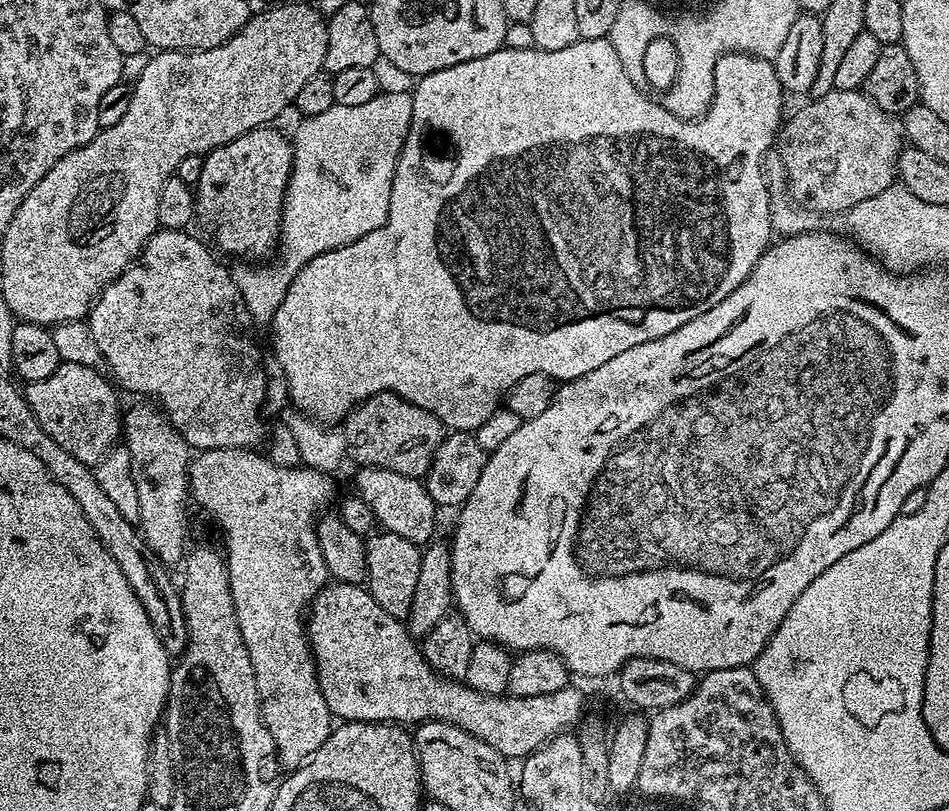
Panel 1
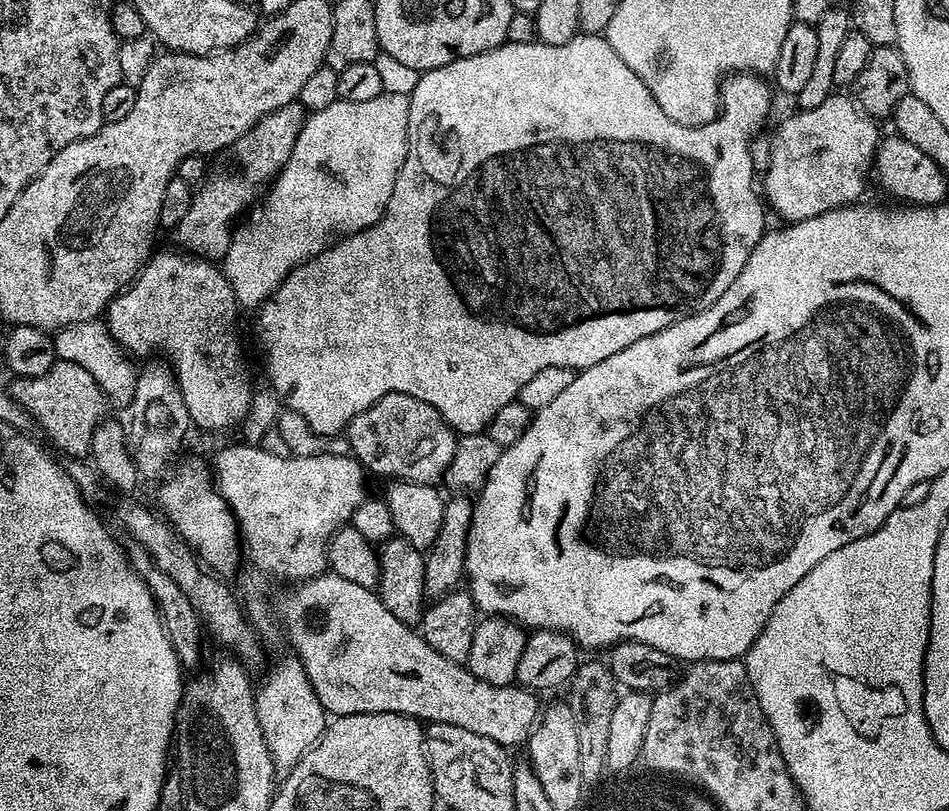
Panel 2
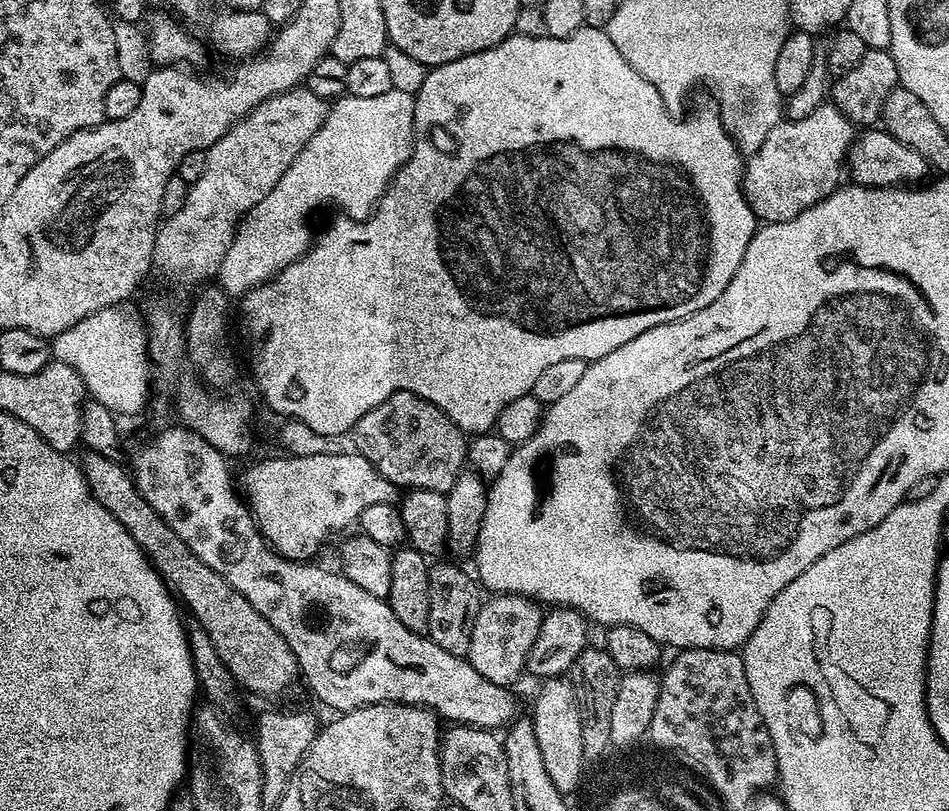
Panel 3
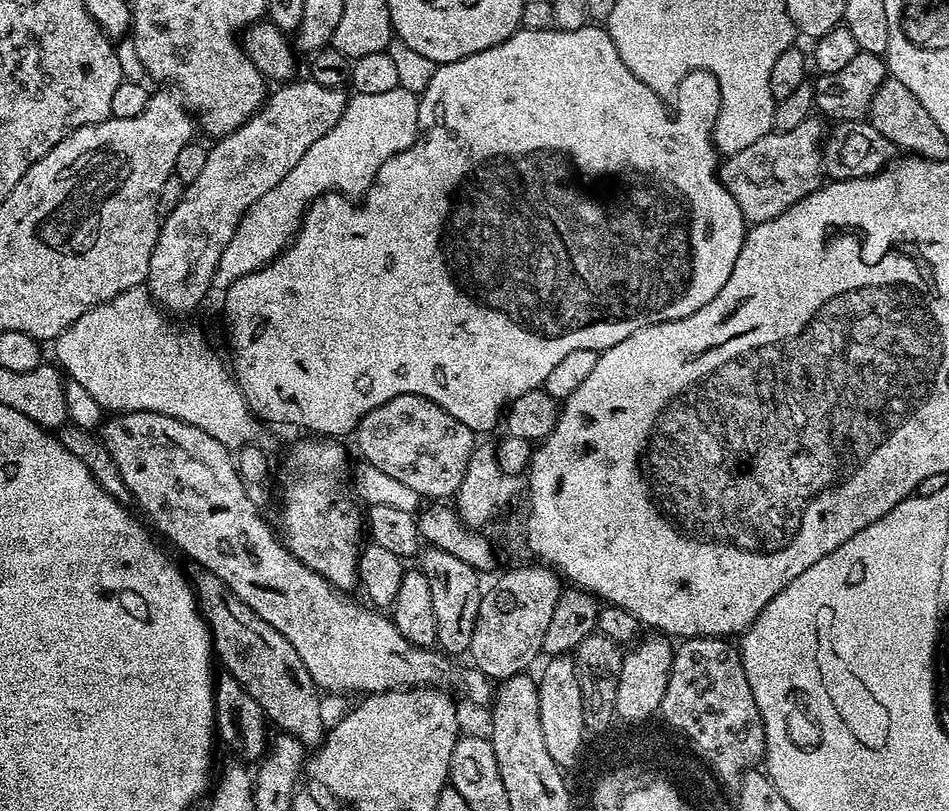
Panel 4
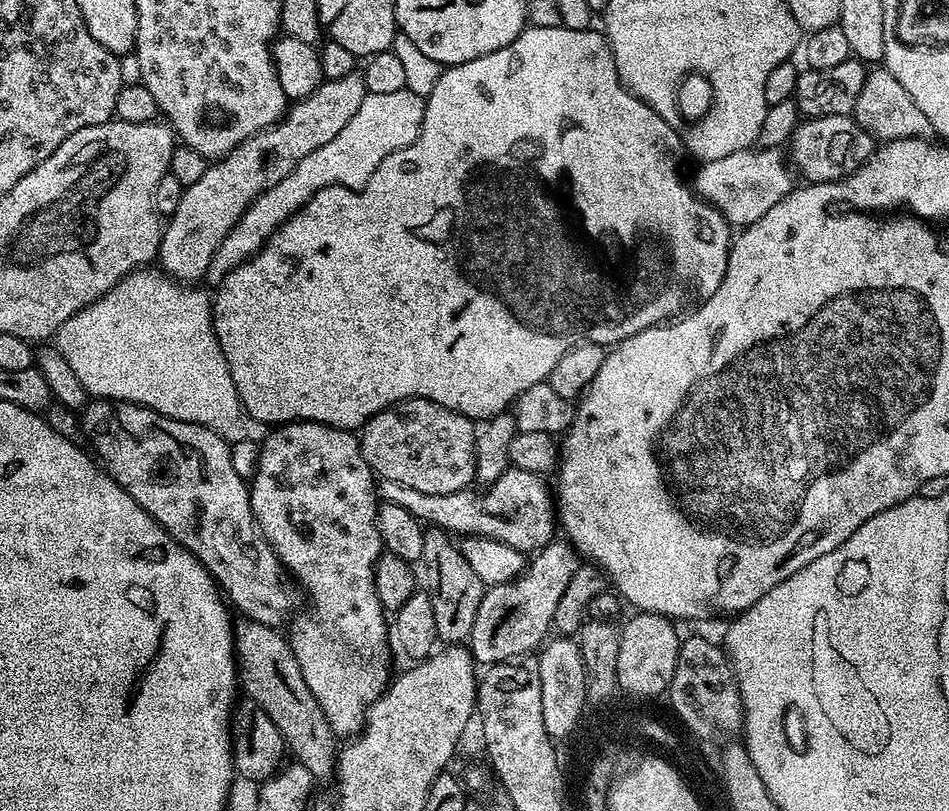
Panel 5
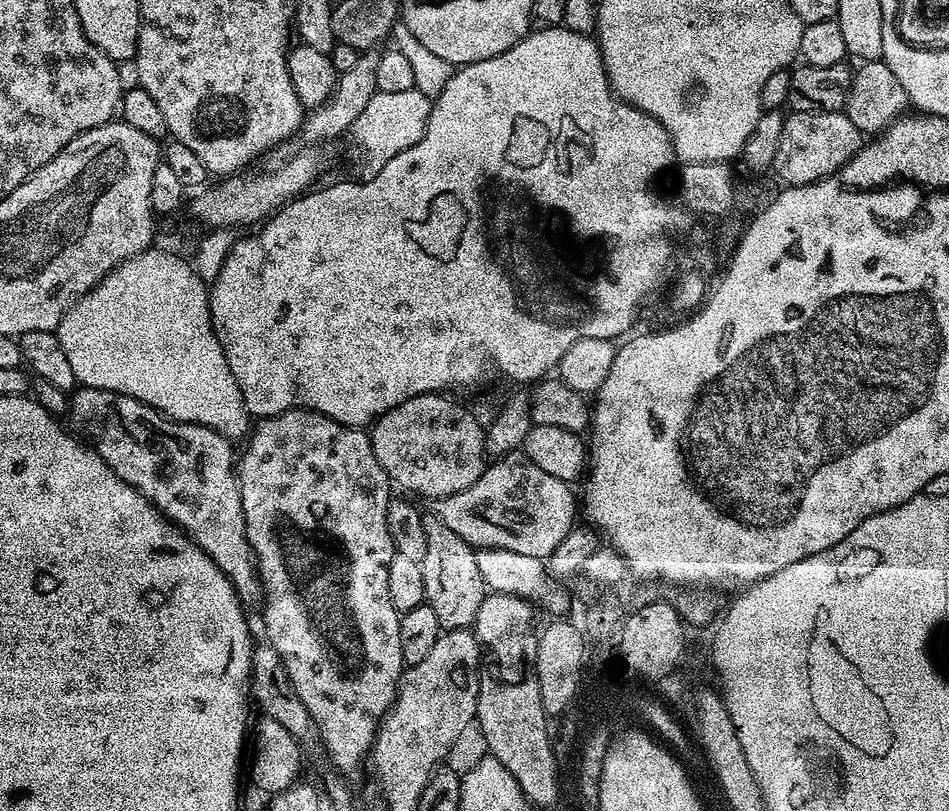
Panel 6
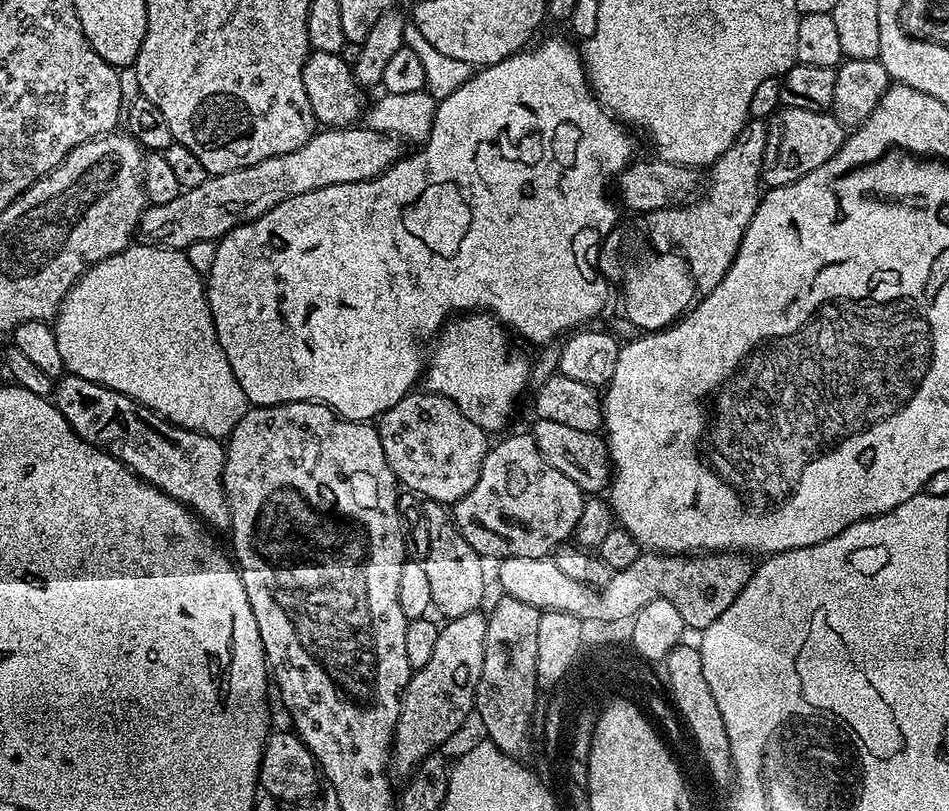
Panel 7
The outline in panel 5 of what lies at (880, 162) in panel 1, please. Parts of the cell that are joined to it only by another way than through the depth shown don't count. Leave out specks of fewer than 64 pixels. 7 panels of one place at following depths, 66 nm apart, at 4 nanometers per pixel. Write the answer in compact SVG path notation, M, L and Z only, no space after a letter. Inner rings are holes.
M753 146L738 150L734 154L726 154L726 158L705 160L696 172L695 187L699 195L723 212L729 225L753 224L774 206L778 206L778 202L782 202L782 198L789 196L793 190L794 172L785 153L784 156L782 153L780 148Z

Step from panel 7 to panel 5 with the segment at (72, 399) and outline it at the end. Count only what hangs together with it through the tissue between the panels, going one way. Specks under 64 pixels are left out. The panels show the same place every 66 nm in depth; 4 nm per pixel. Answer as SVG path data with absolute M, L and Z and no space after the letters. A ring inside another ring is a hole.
M92 398L79 417L81 433L85 437L88 435L91 451L102 461L108 475L113 476L118 486L122 486L122 490L126 490L126 494L130 494L130 498L150 513L182 547L203 562L206 571L222 589L227 603L235 611L237 608L241 617L259 624L280 626L284 619L287 621L293 615L296 596L288 589L286 569L256 526L250 488L232 461L233 449L228 441L214 434L212 428L163 416L140 404Z

